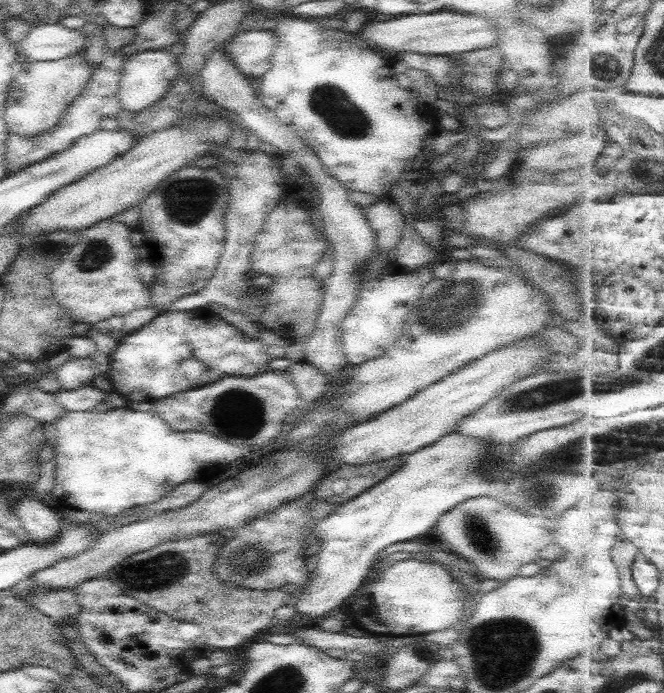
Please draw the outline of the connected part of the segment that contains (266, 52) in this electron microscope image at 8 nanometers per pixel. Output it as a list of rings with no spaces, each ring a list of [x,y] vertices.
[[[273,30],[237,32],[225,45],[227,56],[245,76],[261,76],[270,67],[270,56],[277,44]]]

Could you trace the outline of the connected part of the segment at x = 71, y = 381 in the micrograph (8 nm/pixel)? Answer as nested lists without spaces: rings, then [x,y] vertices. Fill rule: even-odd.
[[[71,358],[59,366],[55,374],[63,390],[75,390],[81,386],[91,385],[93,377],[97,375],[95,364],[91,358]]]

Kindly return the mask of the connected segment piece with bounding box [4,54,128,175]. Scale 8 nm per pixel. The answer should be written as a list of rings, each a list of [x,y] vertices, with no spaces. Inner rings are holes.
[[[112,55],[105,57],[92,70],[92,77],[87,81],[85,88],[81,94],[63,111],[59,122],[49,131],[39,136],[17,136],[16,134],[8,134],[6,140],[5,168],[6,174],[13,174],[27,168],[32,164],[47,159],[54,152],[62,151],[77,139],[83,138],[85,135],[98,131],[101,121],[105,117],[115,117],[121,108],[118,97],[118,88],[120,85],[121,73],[124,62],[128,56]]]

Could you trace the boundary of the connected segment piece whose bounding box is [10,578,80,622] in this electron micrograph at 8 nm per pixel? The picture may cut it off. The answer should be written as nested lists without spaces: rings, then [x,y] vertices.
[[[30,578],[23,579],[10,589],[23,600],[58,622],[60,618],[69,616],[75,622],[80,611],[80,604],[73,589],[47,590],[45,587],[34,587]]]

